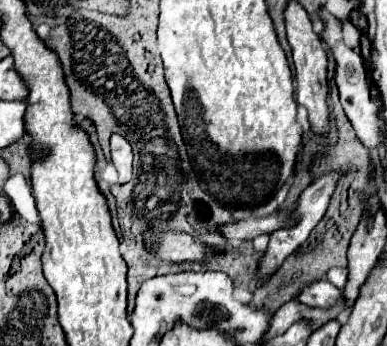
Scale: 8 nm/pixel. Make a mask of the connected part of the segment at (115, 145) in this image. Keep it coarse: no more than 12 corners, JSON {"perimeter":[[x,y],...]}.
{"perimeter":[[111,137],[111,161],[119,185],[131,179],[133,153],[125,137]]}

